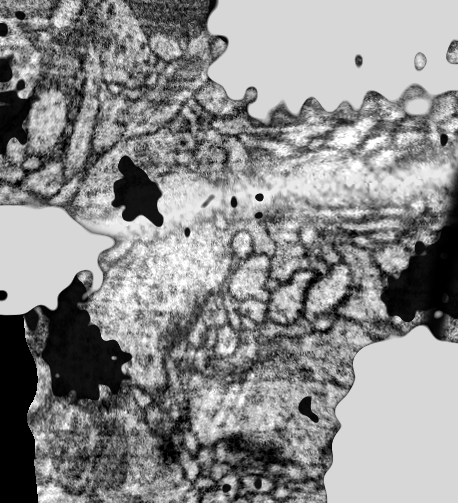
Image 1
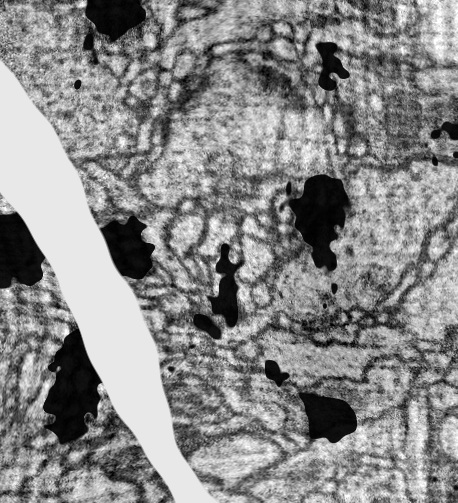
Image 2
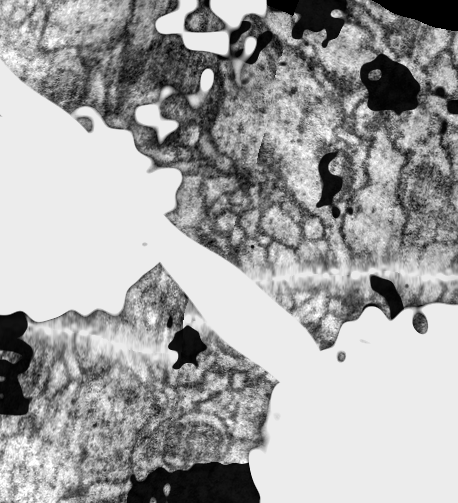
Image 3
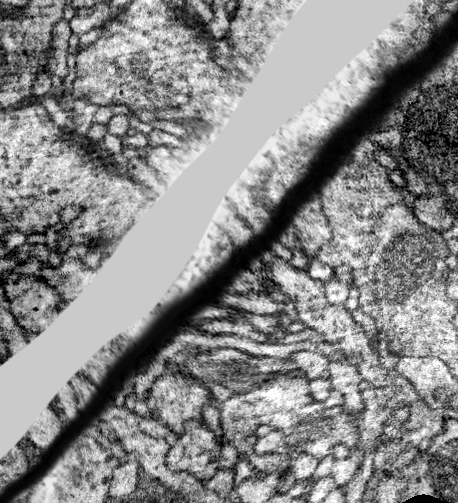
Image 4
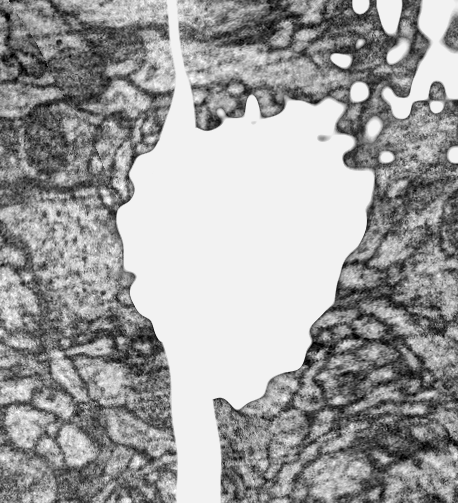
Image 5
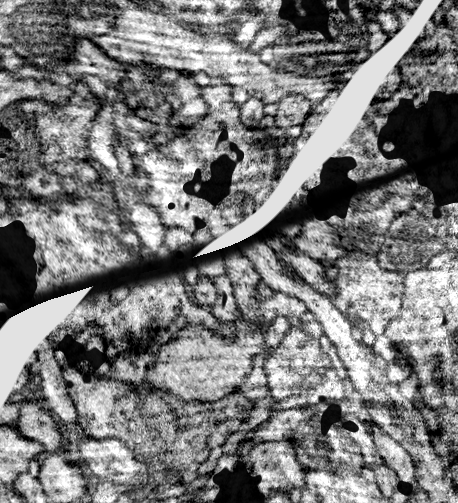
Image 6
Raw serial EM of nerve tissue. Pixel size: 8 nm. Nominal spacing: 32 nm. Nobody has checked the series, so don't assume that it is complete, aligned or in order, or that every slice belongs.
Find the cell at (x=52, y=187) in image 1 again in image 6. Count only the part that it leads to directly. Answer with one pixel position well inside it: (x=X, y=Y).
(x=34, y=424)

